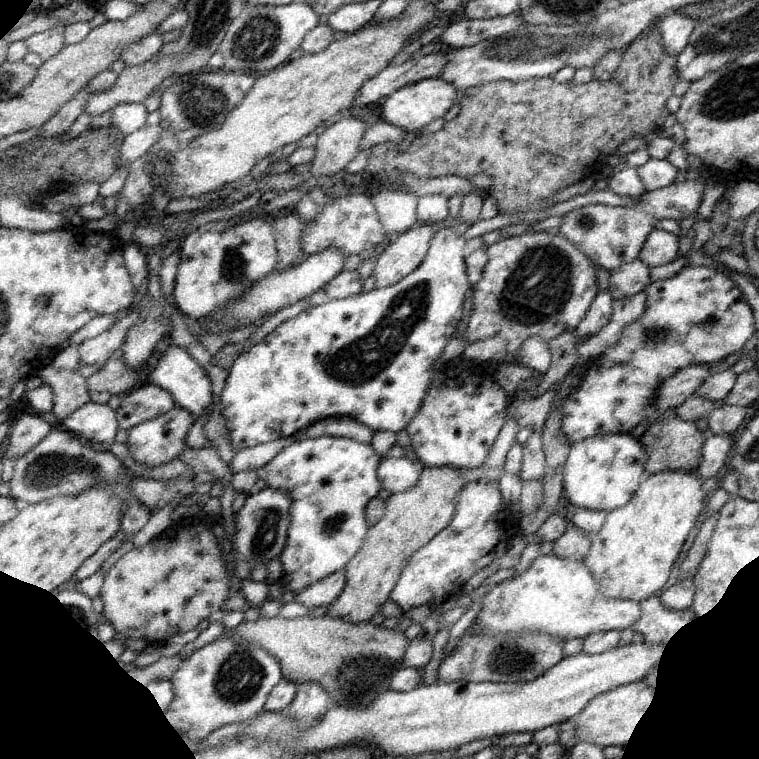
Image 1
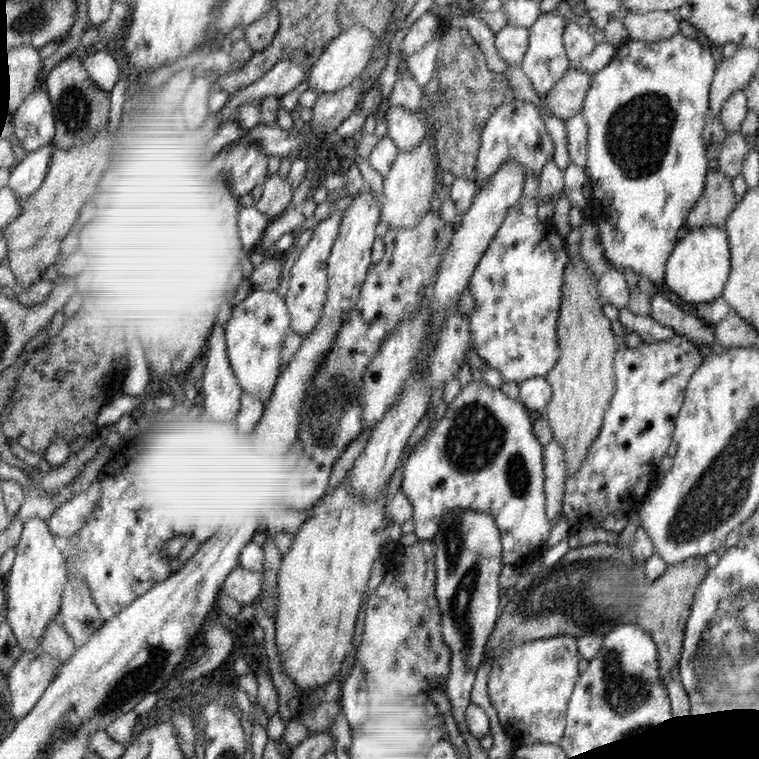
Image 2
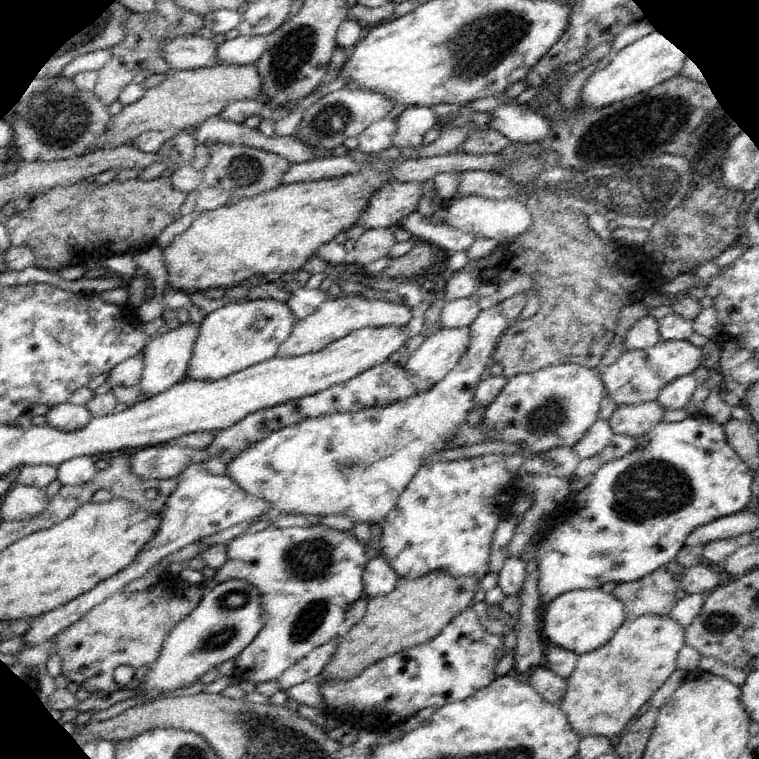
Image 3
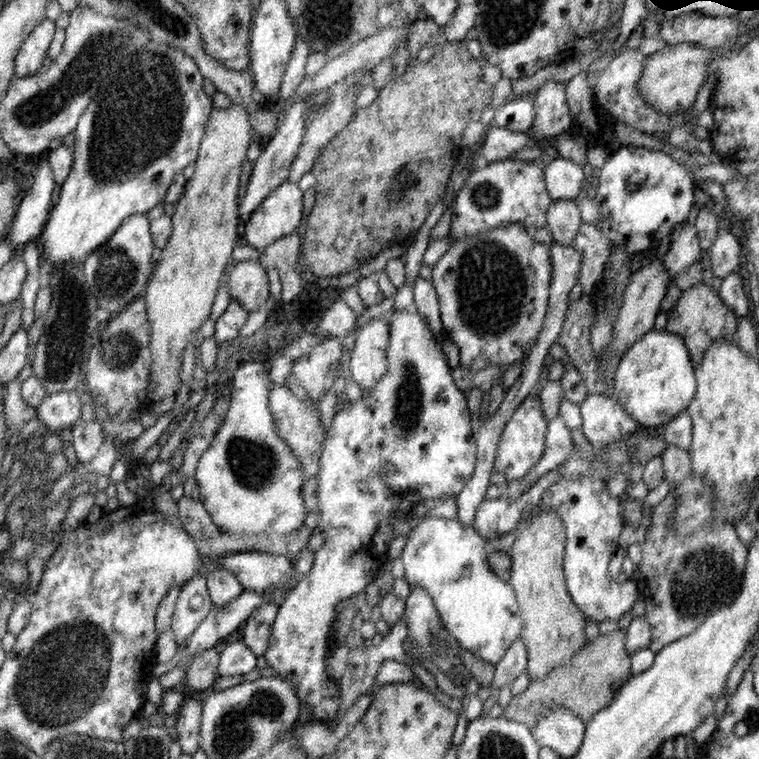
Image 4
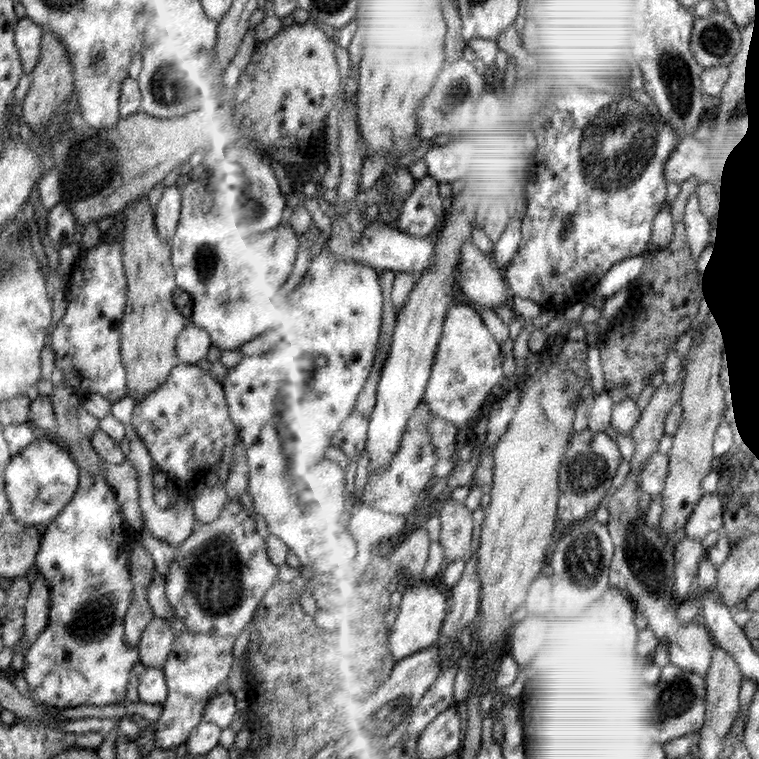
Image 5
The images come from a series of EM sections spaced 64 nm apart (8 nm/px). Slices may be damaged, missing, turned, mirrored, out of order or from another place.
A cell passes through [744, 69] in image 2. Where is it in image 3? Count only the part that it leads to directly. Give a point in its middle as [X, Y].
[732, 526]

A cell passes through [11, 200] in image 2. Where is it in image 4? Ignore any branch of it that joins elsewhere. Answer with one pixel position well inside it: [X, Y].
[5, 285]

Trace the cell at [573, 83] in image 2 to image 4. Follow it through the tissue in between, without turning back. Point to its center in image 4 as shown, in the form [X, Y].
[563, 221]

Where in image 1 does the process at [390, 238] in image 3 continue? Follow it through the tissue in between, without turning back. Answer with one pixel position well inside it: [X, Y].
[337, 144]

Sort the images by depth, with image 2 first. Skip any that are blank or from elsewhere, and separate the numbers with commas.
2, 3, 5, 1, 4

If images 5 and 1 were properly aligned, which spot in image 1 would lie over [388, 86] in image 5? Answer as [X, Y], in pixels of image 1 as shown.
[89, 519]

